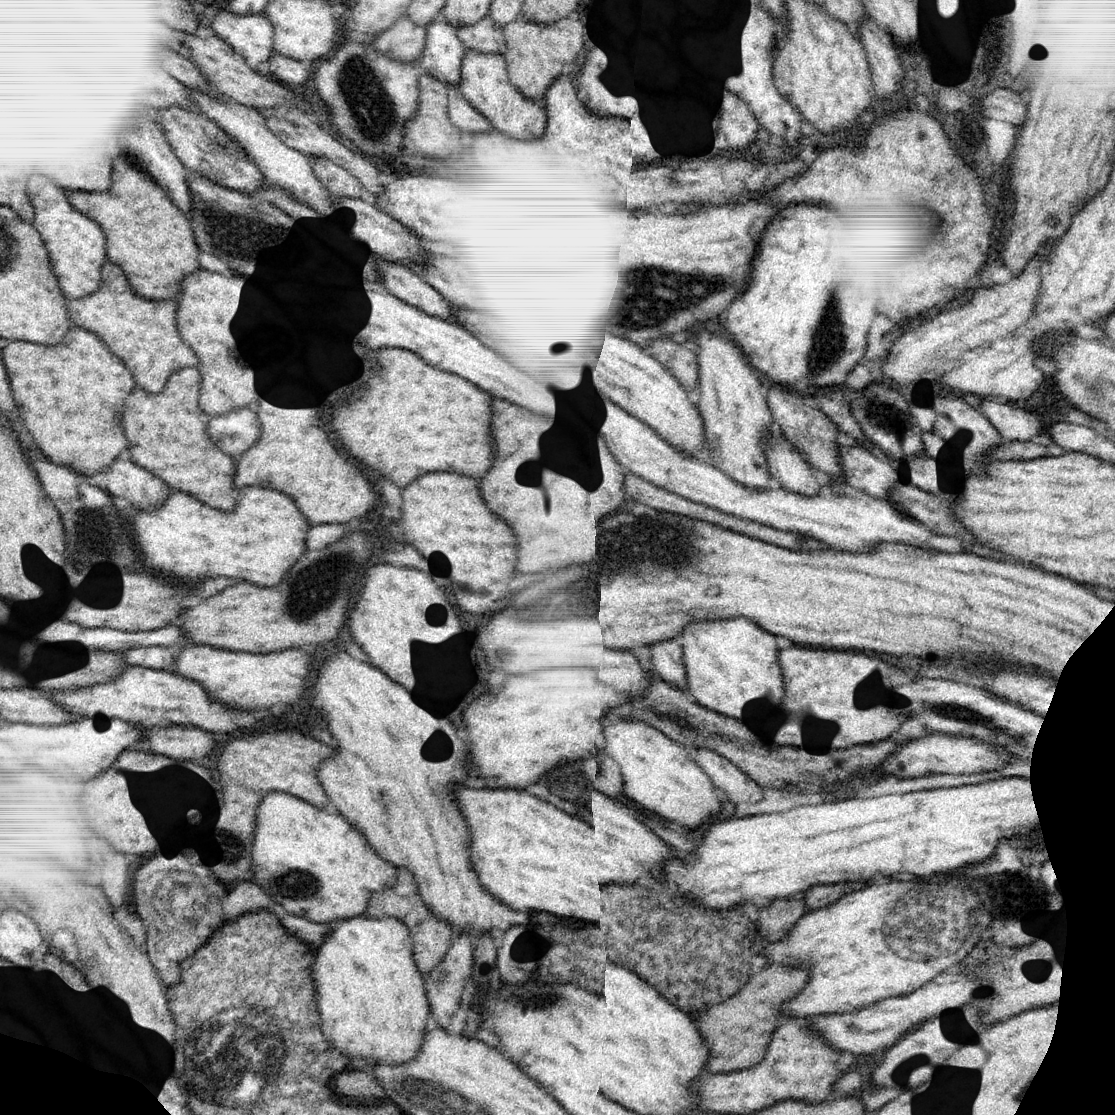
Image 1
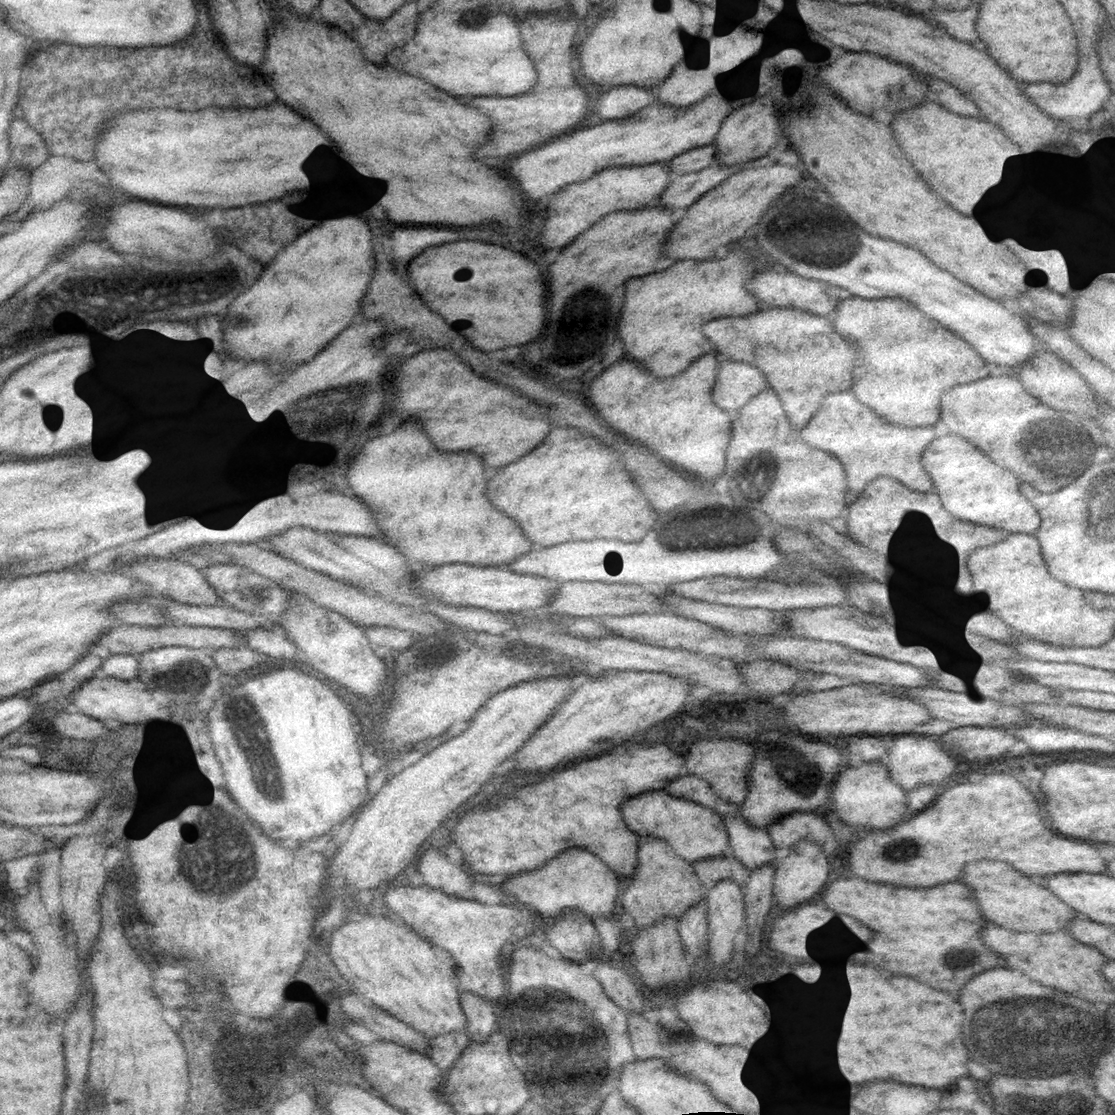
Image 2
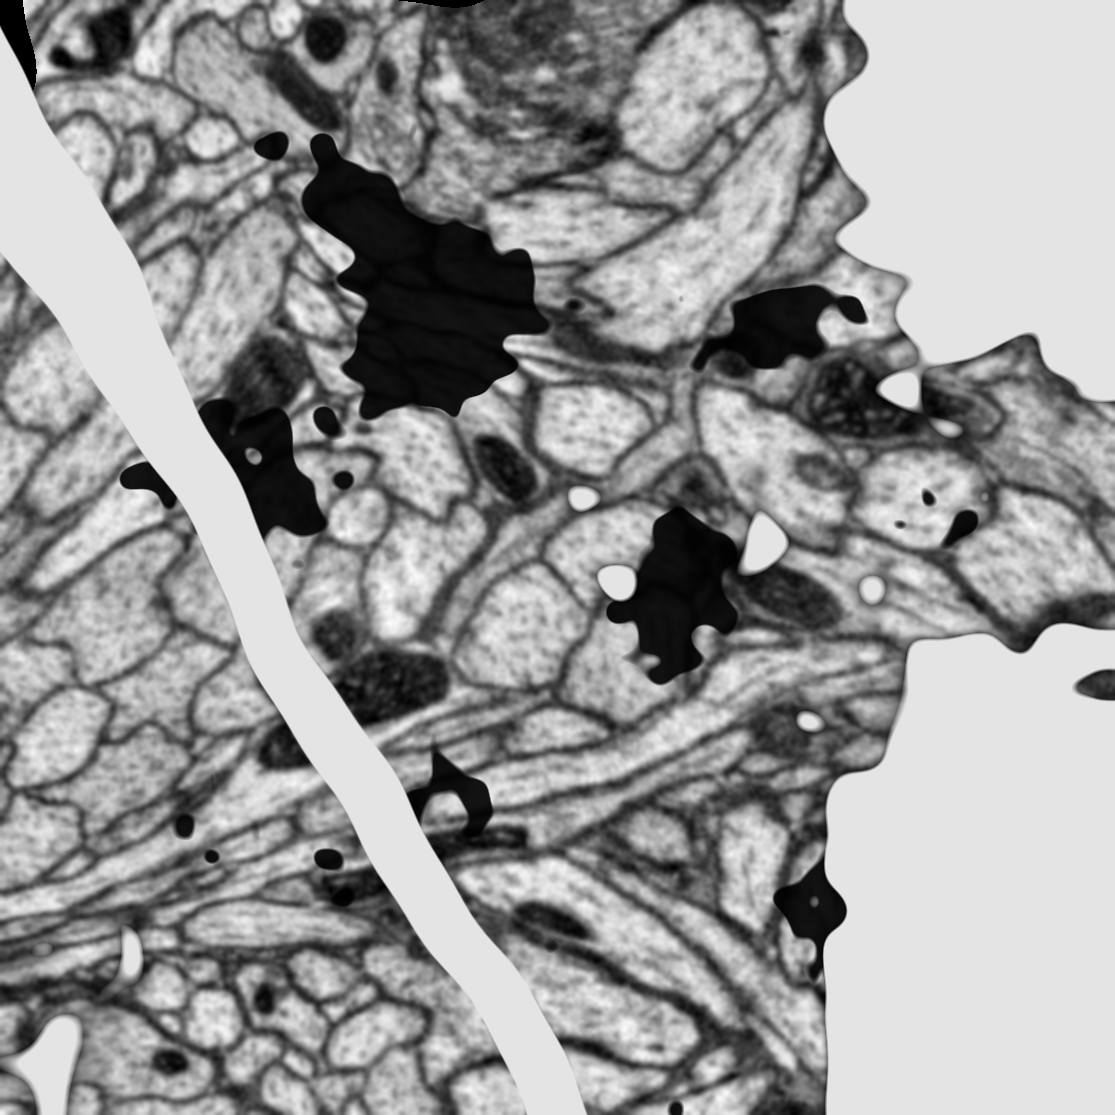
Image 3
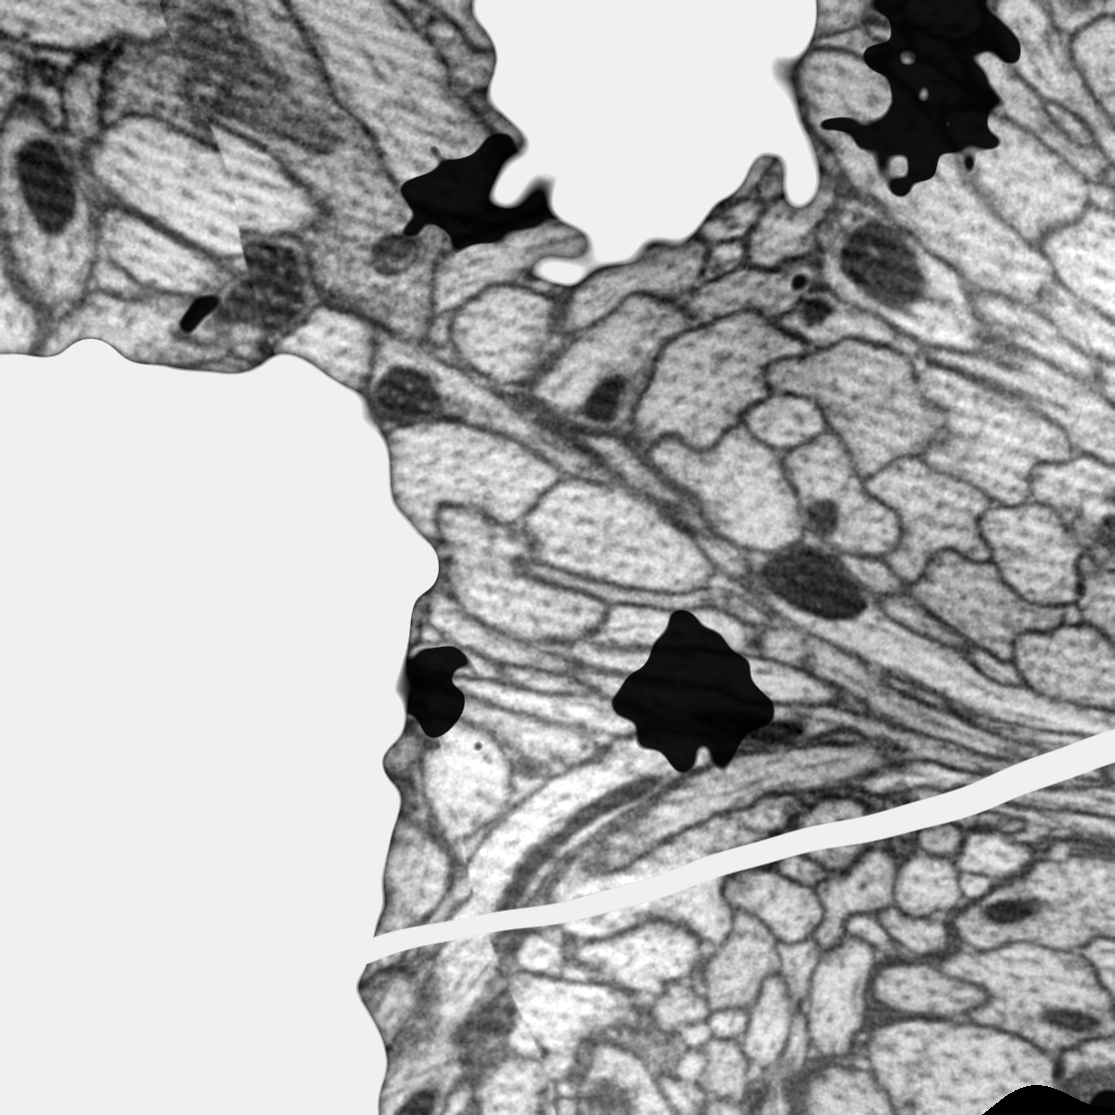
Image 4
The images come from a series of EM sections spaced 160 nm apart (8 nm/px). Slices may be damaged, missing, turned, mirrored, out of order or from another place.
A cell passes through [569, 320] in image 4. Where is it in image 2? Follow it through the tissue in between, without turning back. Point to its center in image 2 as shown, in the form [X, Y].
[575, 208]

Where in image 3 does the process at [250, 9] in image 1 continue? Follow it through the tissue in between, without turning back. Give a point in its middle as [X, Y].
[213, 1019]

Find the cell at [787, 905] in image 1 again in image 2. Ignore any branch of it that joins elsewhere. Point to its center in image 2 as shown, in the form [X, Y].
[27, 148]

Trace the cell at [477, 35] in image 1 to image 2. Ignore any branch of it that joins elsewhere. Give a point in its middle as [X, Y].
[709, 872]

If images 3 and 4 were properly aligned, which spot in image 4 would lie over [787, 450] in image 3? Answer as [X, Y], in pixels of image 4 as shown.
[328, 349]

